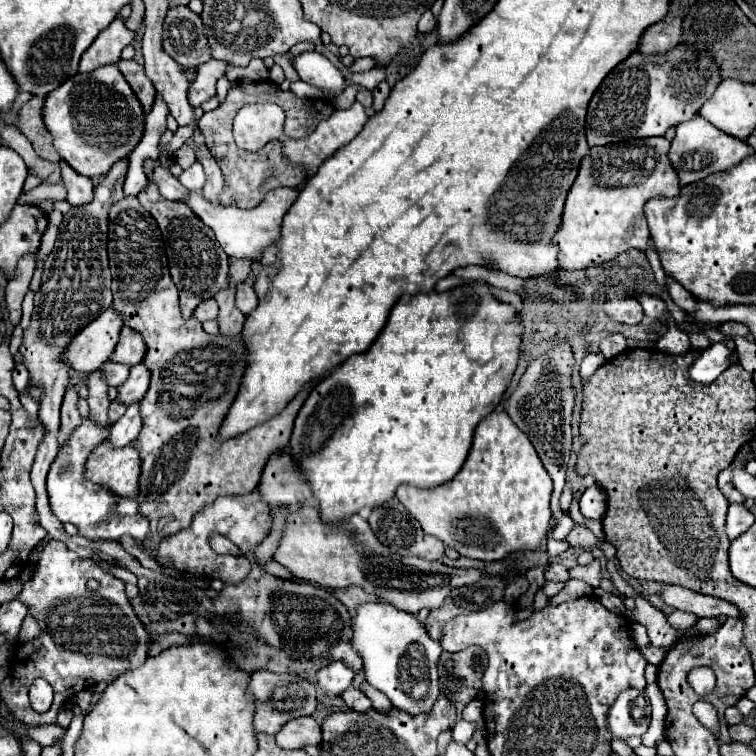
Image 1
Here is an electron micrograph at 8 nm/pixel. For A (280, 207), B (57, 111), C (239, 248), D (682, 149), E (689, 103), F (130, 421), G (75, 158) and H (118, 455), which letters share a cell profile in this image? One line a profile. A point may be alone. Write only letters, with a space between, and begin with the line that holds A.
A C
B G
D
E
F
H

